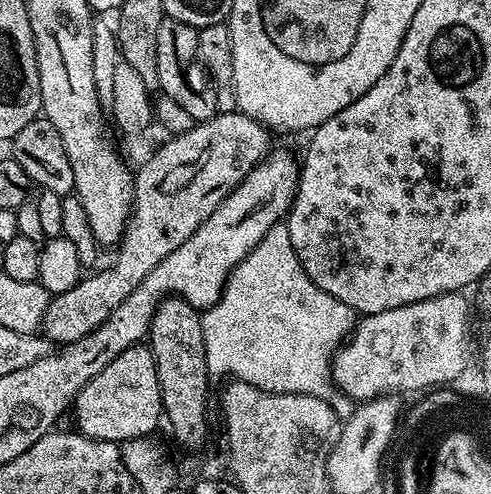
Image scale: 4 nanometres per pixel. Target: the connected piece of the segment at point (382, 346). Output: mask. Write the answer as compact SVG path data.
M463 293L439 294L430 300L390 308L390 312L363 315L350 337L332 358L336 388L357 403L411 390L427 391L452 384L472 362L472 308Z

